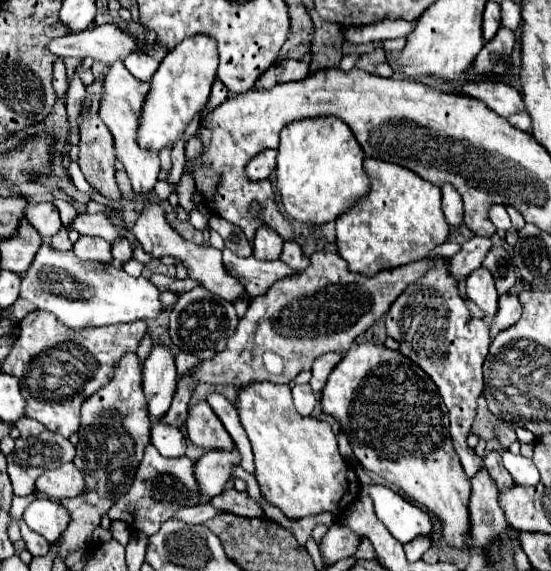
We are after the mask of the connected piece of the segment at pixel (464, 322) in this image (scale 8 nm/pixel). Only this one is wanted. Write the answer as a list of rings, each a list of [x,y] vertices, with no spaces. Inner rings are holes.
[[[443,257],[435,259],[435,265],[393,301],[385,315],[387,335],[399,343],[399,351],[431,377],[443,397],[449,421],[453,447],[461,459],[467,477],[473,477],[481,469],[481,457],[467,447],[467,435],[475,419],[477,399],[483,393],[483,361],[489,353],[489,321],[469,315],[465,301],[457,291],[457,281],[447,269]]]

